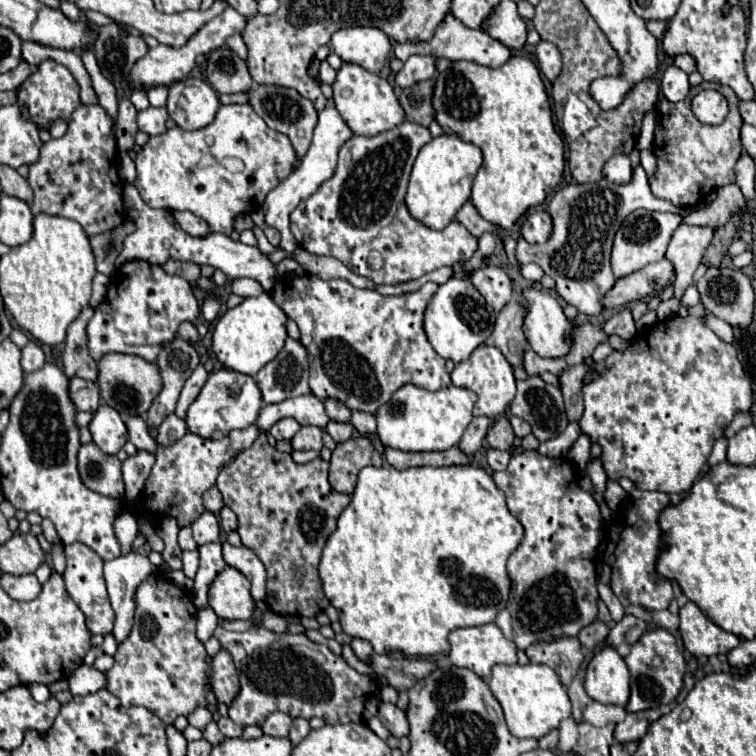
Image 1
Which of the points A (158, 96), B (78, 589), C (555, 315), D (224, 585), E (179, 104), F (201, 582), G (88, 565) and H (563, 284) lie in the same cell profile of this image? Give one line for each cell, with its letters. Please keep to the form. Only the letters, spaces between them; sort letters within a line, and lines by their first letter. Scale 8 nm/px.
A
B G
C
D
E
F
H

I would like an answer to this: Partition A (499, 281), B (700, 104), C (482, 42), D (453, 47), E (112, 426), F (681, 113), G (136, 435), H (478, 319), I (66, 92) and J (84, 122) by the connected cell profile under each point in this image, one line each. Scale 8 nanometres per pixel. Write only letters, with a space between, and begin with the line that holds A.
A
B
C D
E
F
G
H
I
J

